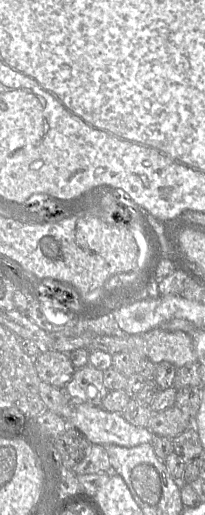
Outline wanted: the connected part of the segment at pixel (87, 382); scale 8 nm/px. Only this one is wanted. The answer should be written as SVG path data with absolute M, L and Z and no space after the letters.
M88 364L76 369L72 379L64 388L70 398L78 398L86 404L101 406L108 390L104 386L103 372Z

